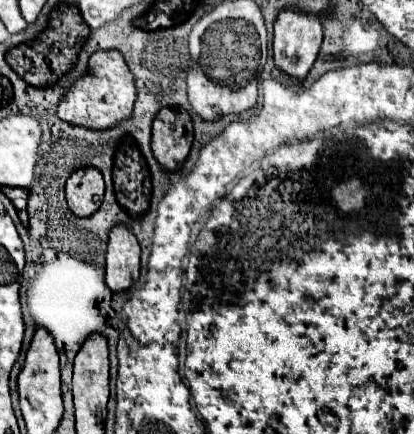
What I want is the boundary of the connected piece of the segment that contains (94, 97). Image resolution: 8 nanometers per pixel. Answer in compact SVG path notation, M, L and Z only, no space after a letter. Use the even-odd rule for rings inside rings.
M117 50L95 52L89 58L87 74L81 80L77 80L75 86L65 94L65 98L59 102L57 114L61 120L71 122L75 126L91 130L107 130L133 114L135 98L137 98L135 76L127 68L123 54Z

